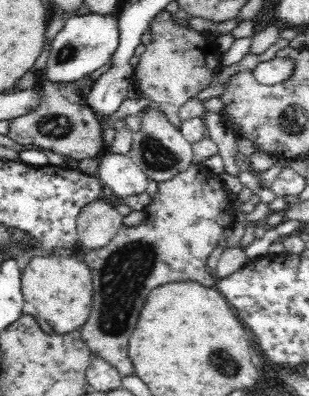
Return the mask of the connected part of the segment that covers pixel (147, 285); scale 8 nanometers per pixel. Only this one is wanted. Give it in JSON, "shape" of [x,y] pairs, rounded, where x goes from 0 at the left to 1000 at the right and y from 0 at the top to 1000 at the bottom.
{"shape":[[[654,412],[621,414],[595,434],[570,439],[563,449],[515,462],[508,487],[492,495],[485,515],[463,528],[469,548],[456,563],[437,573],[388,573],[375,596],[330,626],[259,634],[298,684],[304,747],[294,795],[252,833],[298,894],[337,904],[369,924],[395,955],[440,944],[421,914],[414,864],[440,823],[447,793],[489,732],[583,710],[634,710],[654,722],[696,722],[702,699],[693,687],[667,684],[667,657],[686,641],[686,631],[706,621],[718,593],[738,593],[751,566],[767,566],[744,495],[706,439],[680,432]]]}

